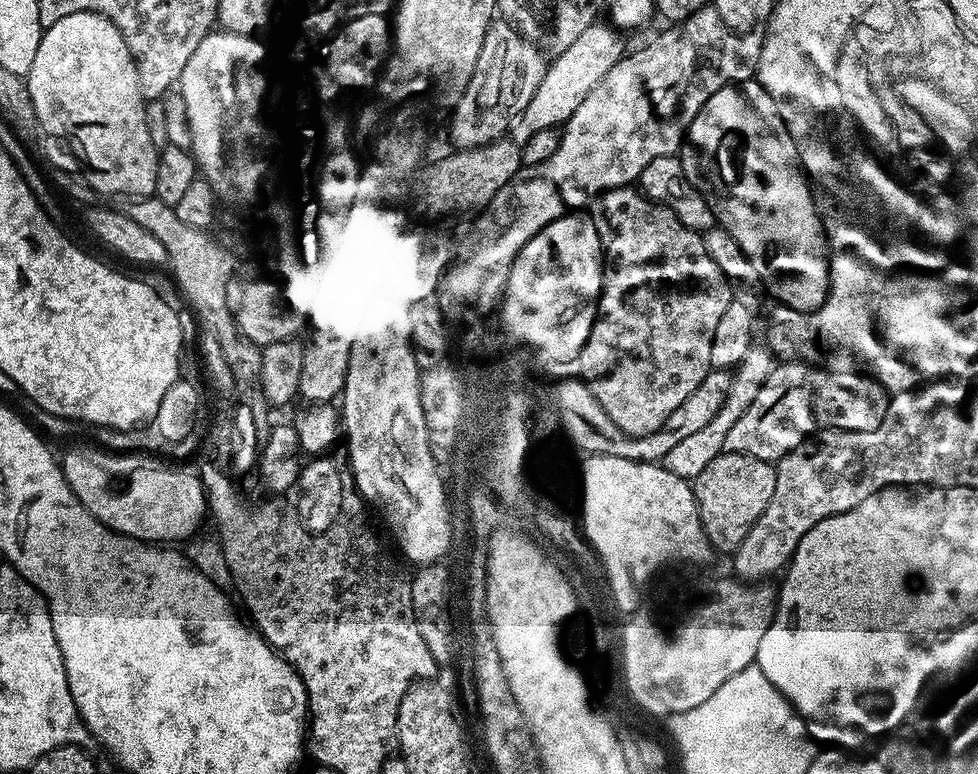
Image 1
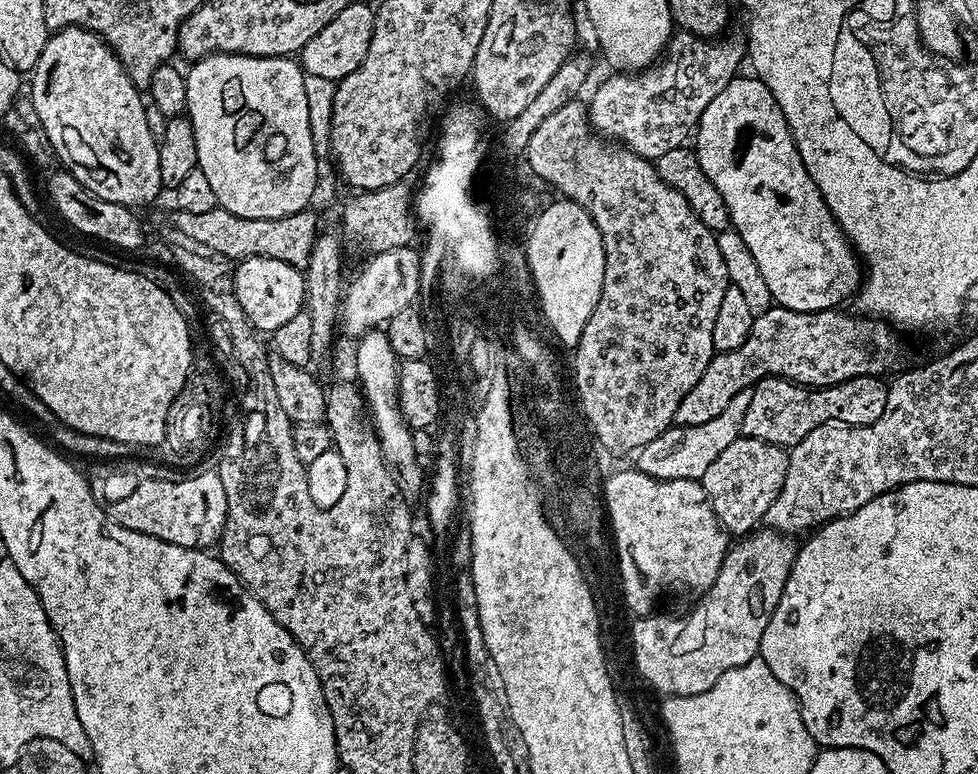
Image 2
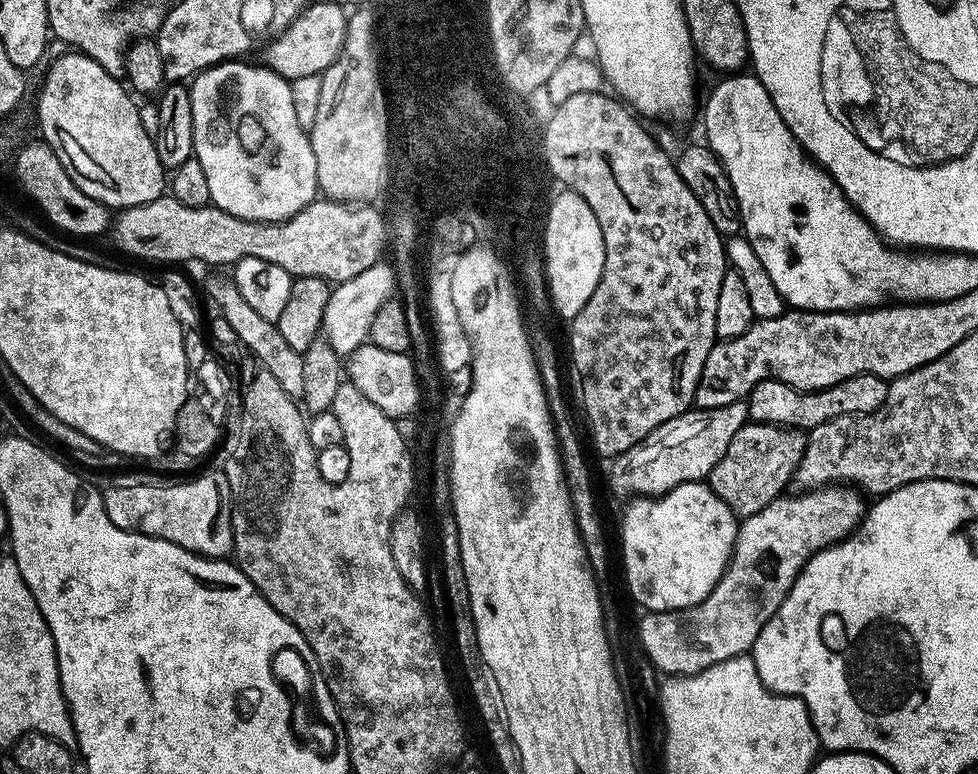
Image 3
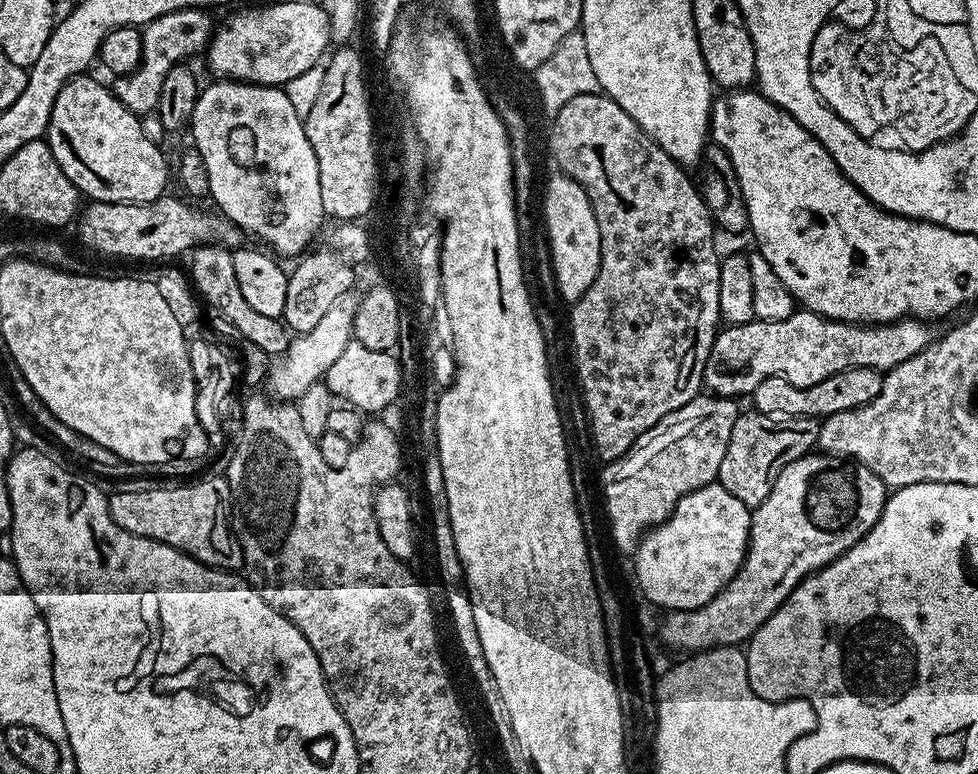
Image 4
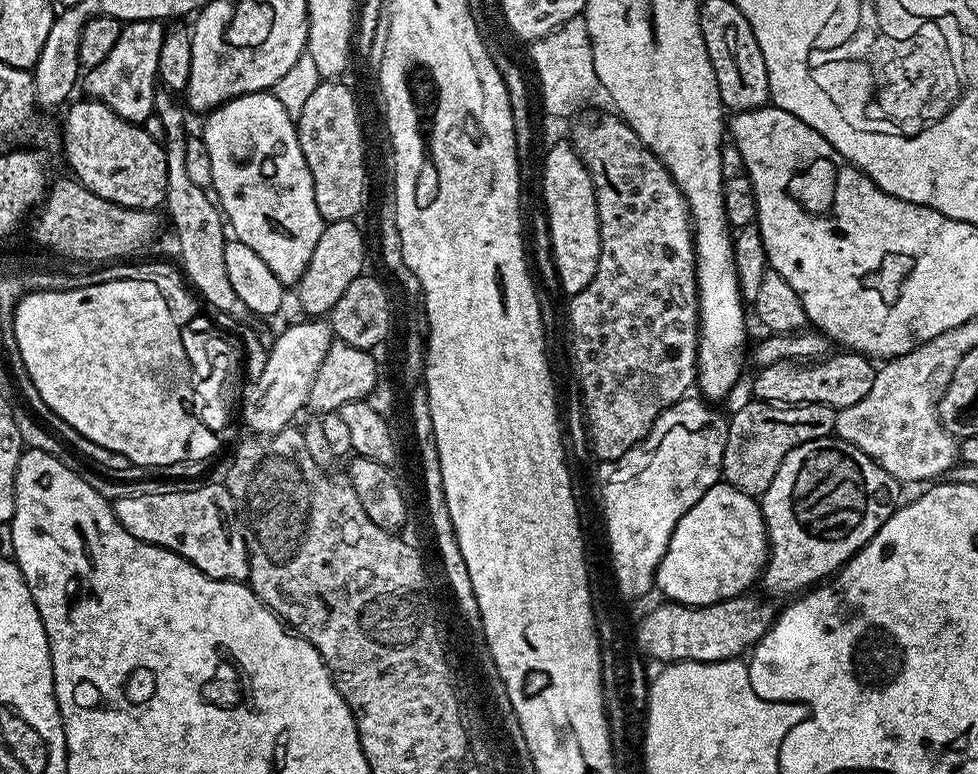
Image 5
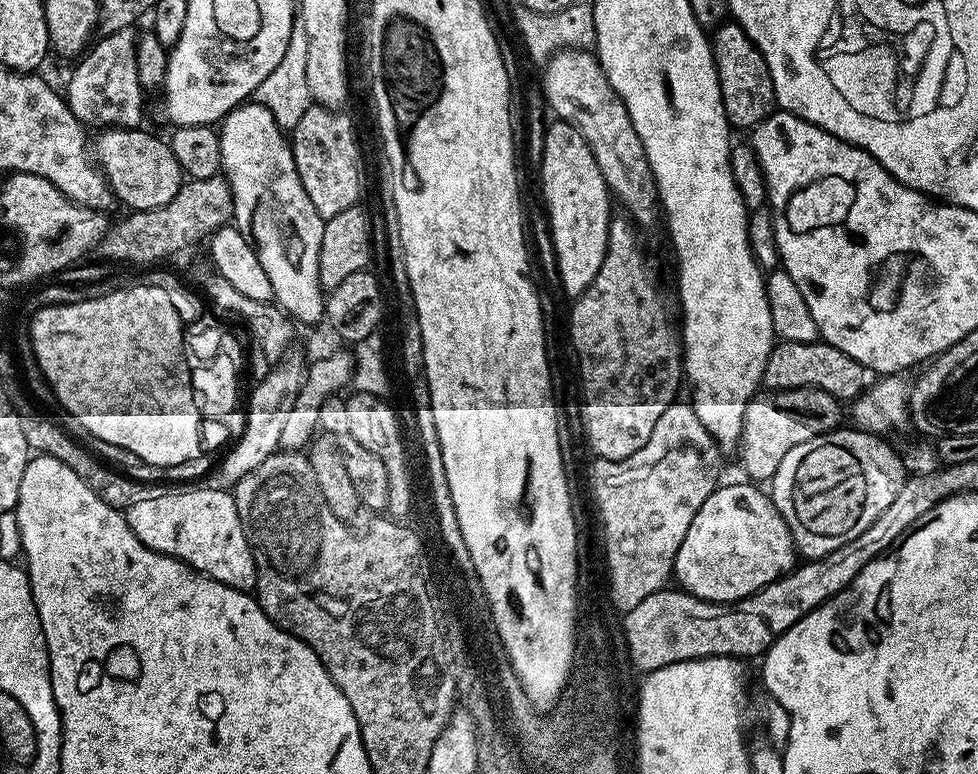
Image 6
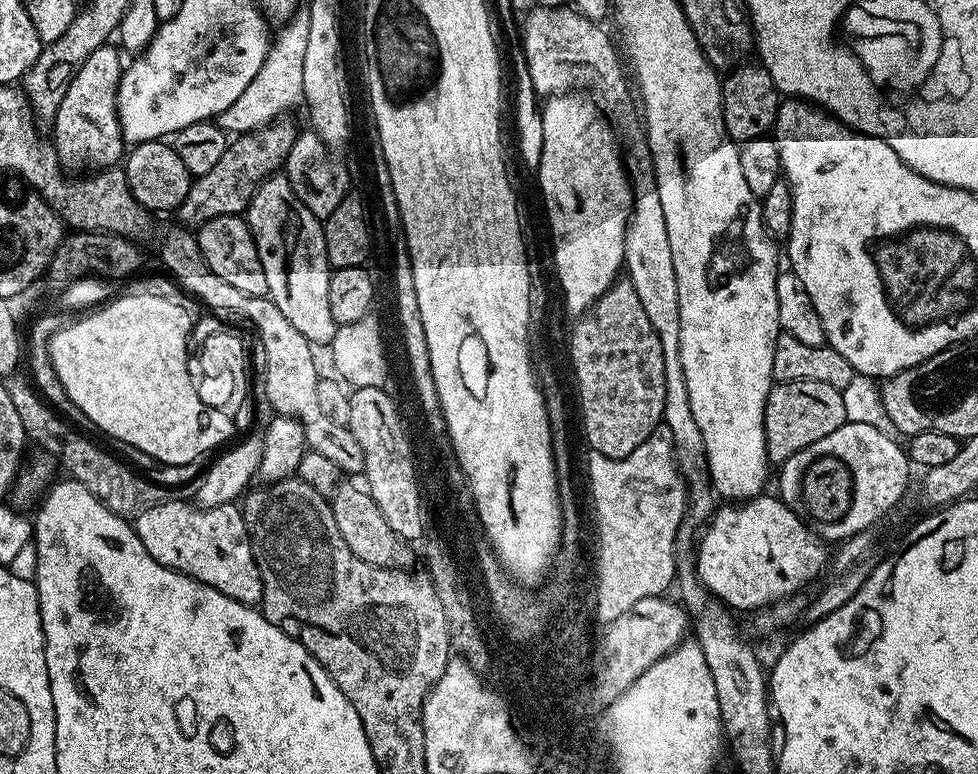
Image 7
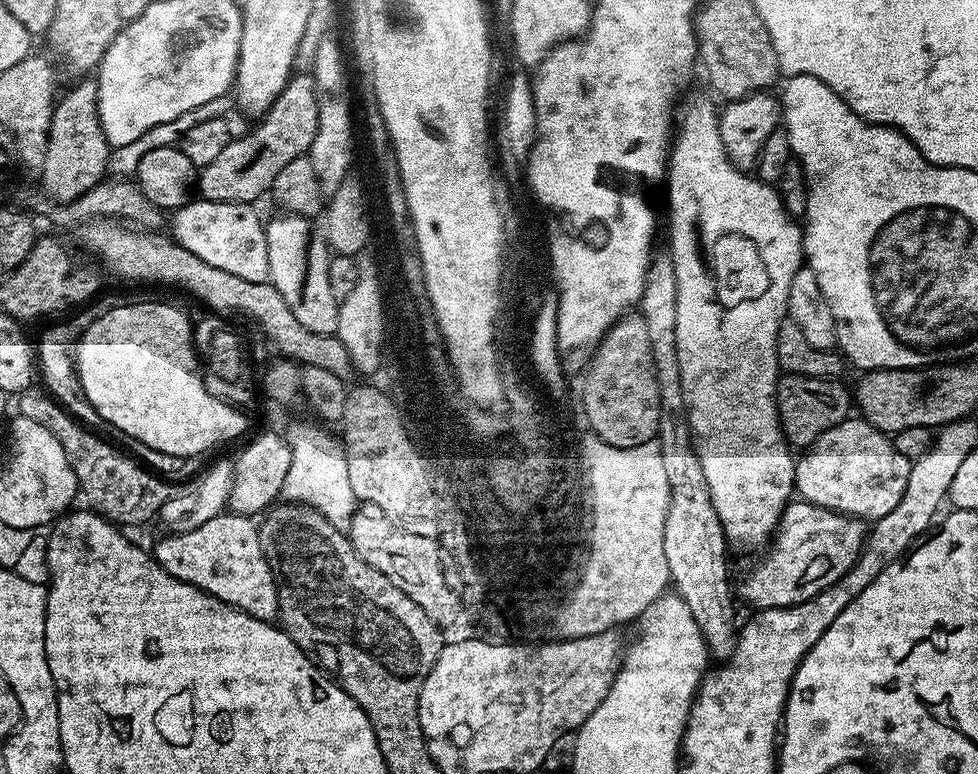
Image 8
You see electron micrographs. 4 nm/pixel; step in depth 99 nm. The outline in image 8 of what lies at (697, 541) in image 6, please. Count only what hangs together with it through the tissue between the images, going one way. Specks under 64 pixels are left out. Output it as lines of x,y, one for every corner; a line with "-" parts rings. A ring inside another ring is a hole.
796,498
784,508
780,515
780,522
776,531
767,545
764,557
749,570
748,576
740,580
738,584
738,596
748,604
753,604
753,609
761,608
785,608
794,606
798,602
806,602
806,598
814,598
822,590
826,590
846,570
850,570
856,564
857,558
864,551
864,537
866,535
866,524
854,516
844,516
840,512
832,512
829,508
814,506
810,502

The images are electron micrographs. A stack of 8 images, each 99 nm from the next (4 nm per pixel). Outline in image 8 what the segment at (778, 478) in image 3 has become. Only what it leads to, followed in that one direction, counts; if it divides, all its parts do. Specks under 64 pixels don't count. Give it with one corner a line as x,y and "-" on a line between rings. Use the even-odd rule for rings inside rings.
784,374
776,381
776,413
780,415
780,429
784,432
784,439
796,450
807,449
819,436
826,434
834,426
838,426
843,420
849,419
848,404
850,408
850,392
840,385
836,378
823,380
813,376
794,376

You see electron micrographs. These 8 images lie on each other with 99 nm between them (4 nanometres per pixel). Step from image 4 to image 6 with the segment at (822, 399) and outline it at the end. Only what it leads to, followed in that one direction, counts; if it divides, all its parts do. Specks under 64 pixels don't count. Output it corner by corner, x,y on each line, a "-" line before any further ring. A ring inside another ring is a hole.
780,340
773,343
772,352
766,358
762,384
765,389
773,392
785,392
791,388
817,388
835,400
852,402
865,391
868,379
869,373
861,364
834,346
823,342

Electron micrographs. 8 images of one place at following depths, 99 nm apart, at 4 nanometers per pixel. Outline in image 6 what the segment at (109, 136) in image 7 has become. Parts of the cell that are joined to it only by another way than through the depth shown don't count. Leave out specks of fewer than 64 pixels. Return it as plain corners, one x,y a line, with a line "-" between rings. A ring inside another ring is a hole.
123,28
117,32
101,35
99,38
100,41
97,39
79,57
78,63
80,65
73,70
72,77
68,80
66,99
70,110
74,114
74,118
78,118
81,124
85,126
104,124
100,126
107,126
108,128
140,128
144,120
143,104
146,93
138,82
138,66
136,65
137,33
132,28

